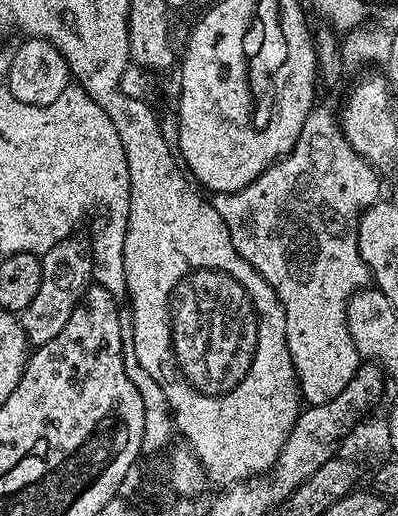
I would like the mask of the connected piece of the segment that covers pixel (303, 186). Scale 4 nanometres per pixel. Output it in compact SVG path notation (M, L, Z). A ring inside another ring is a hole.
M314 108L299 131L295 147L286 157L264 169L247 187L212 198L215 211L227 223L235 251L267 279L285 312L287 347L297 369L306 406L322 405L339 395L343 379L355 375L363 358L357 352L347 325L347 307L353 295L370 284L371 274L359 251L357 228L361 214L382 196L378 170L360 157L346 139L336 112Z

